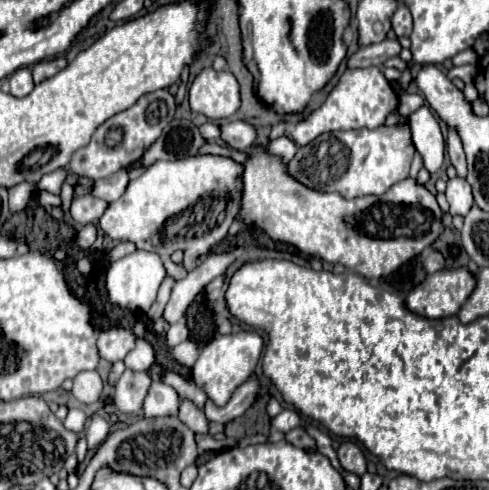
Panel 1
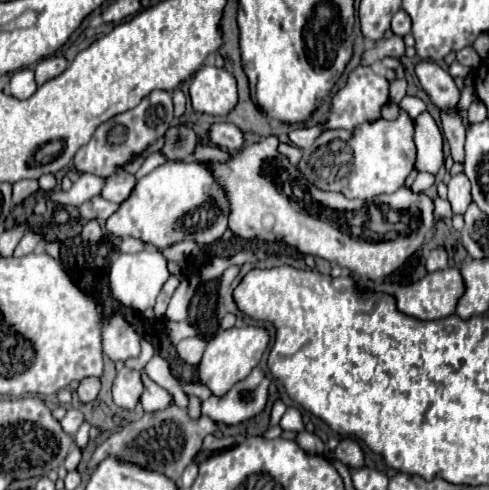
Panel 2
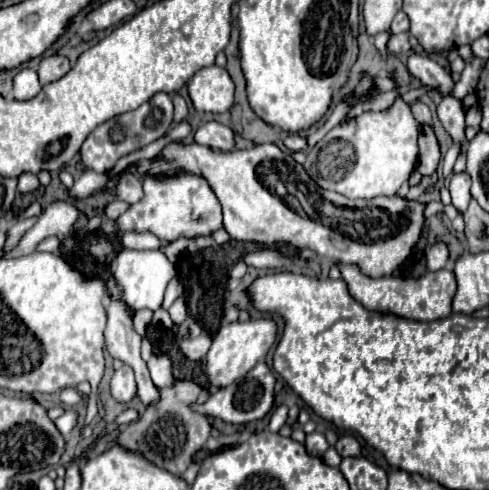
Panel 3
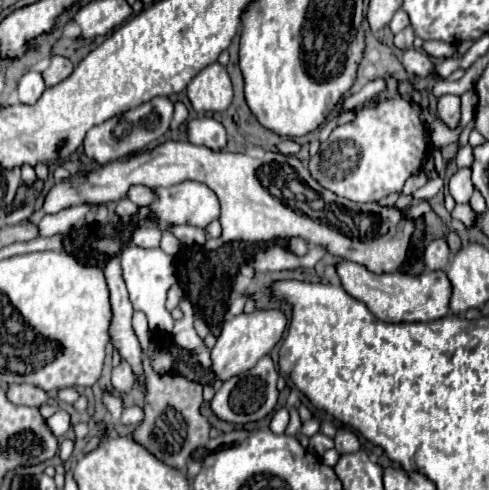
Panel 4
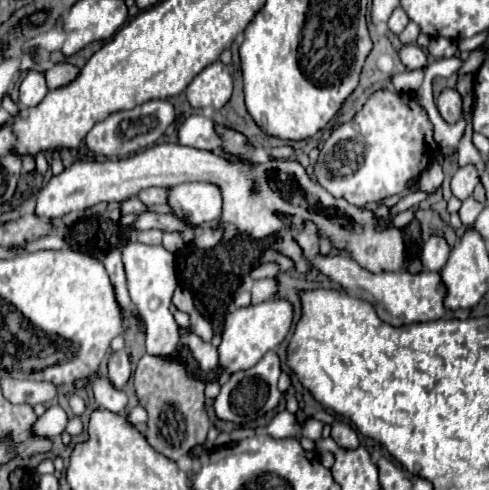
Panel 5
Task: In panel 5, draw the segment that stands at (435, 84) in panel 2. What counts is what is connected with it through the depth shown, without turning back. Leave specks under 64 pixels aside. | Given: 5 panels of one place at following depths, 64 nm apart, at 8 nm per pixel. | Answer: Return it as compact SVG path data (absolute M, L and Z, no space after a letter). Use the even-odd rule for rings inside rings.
M404 44L404 46L400 48L400 60L402 60L402 64L404 64L408 70L422 68L422 66L428 64L426 52L424 52L418 44Z

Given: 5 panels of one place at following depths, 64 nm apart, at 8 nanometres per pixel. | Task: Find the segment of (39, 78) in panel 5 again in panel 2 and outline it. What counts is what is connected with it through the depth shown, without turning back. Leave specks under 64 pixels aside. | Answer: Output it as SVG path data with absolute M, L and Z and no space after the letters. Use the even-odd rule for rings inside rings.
M30 68L18 70L18 72L12 76L12 80L10 80L12 96L14 96L14 98L20 98L20 100L30 98L30 96L36 92L36 88L38 88L38 84L36 84L34 72L32 72Z

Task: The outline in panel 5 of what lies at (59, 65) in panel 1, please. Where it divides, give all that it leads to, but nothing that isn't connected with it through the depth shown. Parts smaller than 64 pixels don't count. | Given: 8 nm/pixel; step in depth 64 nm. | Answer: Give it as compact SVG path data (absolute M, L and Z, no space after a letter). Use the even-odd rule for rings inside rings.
M56 64L48 70L48 76L46 76L48 88L56 90L56 88L62 88L62 86L68 86L72 80L76 80L78 74L80 74L80 70L72 64Z

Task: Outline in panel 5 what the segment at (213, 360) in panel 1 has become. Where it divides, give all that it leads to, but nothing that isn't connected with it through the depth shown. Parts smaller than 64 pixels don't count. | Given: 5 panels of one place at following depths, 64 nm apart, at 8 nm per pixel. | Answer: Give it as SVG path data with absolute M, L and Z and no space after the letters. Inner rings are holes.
M272 298L244 308L232 308L230 314L226 316L222 344L218 346L220 366L230 374L252 368L268 350L274 350L286 338L286 334L292 328L292 320L294 320L294 306L284 298L278 300Z

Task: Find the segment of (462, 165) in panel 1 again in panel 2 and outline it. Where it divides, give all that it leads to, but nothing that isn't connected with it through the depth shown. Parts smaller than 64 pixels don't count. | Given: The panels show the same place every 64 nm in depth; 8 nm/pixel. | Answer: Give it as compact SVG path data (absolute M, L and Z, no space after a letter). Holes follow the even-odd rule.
M440 112L442 118L442 132L450 144L452 158L456 162L464 162L464 140L466 140L466 128L458 112Z

